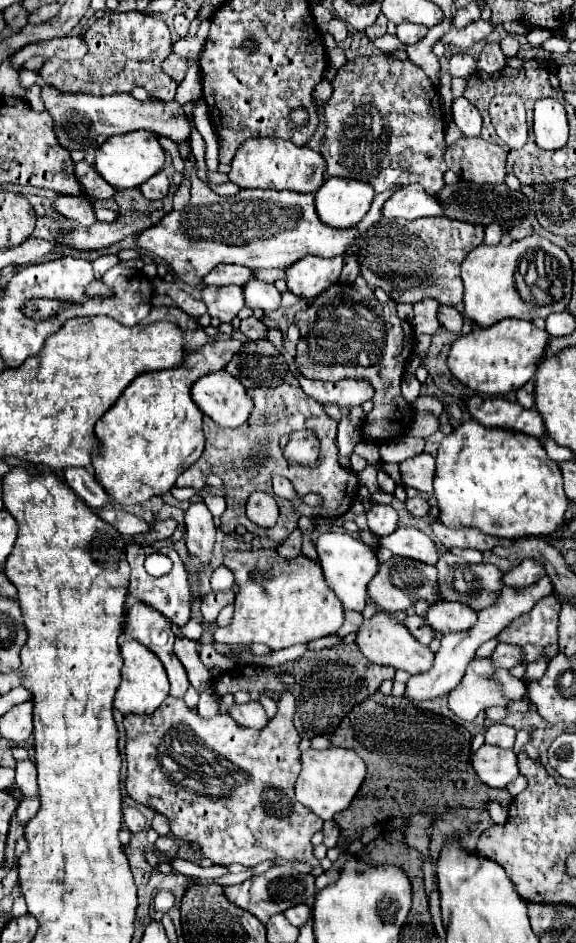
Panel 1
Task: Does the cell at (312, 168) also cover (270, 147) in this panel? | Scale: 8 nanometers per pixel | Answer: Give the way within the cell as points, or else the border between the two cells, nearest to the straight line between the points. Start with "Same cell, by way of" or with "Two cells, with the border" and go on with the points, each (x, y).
Same cell, by way of (280, 174), (266, 167)

